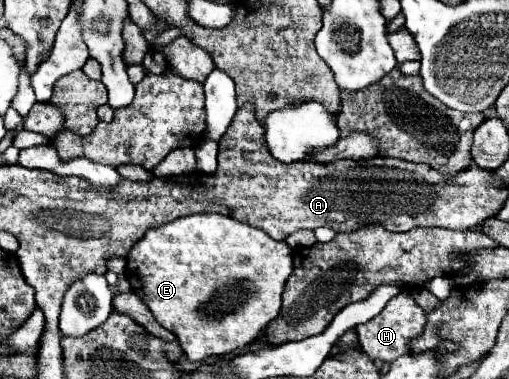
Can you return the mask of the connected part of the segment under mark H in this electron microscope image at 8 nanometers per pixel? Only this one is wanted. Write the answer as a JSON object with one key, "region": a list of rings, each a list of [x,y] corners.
{"region":[[[399,294],[395,296],[373,320],[359,324],[355,328],[357,336],[359,336],[359,346],[361,350],[373,358],[373,360],[383,360],[383,362],[393,362],[399,356],[407,354],[407,342],[421,336],[423,328],[425,328],[425,310],[419,308],[413,300],[411,294]]]}

